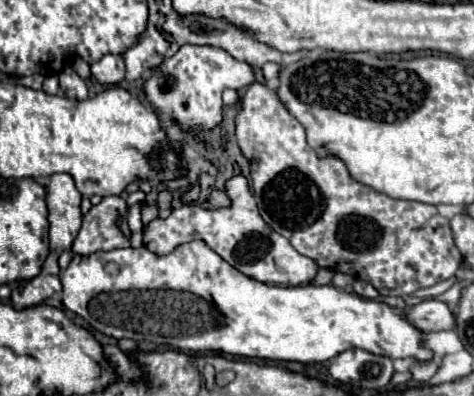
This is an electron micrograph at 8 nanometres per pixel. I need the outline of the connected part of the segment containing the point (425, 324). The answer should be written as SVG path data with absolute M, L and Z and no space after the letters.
M422 300L420 304L416 304L408 310L406 318L424 332L428 332L428 330L442 332L442 330L456 328L456 314L442 300Z

